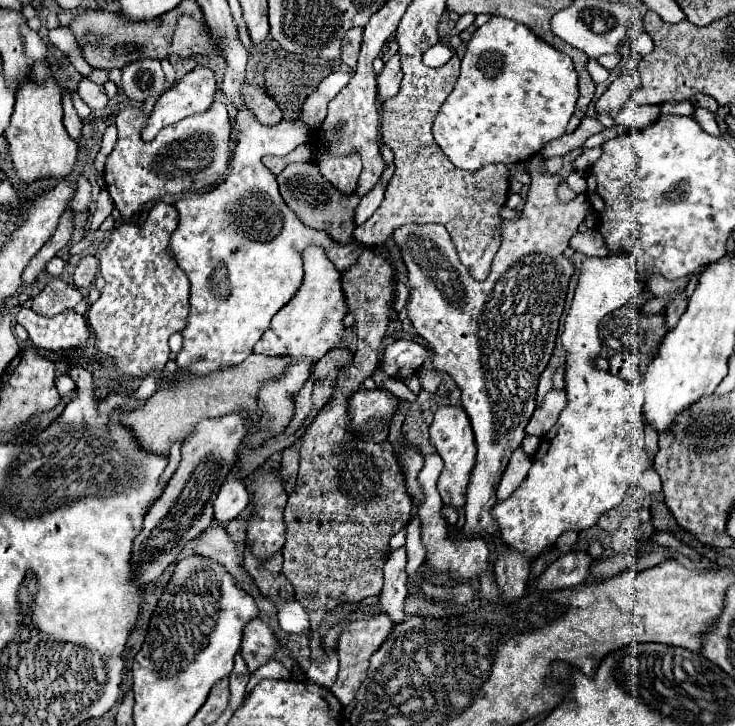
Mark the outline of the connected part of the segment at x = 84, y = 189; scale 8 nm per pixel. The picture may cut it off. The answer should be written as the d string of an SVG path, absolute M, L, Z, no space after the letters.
M83 176L77 178L77 194L71 198L67 208L73 212L73 216L89 212L89 208L91 208L91 184L87 178L83 178Z

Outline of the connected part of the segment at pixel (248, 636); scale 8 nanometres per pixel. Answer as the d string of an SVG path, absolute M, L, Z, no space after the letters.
M255 618L245 626L241 654L249 666L249 672L269 662L277 650L279 650L277 636L261 618Z

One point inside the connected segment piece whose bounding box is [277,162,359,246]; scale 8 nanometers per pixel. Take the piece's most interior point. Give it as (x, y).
(316, 202)

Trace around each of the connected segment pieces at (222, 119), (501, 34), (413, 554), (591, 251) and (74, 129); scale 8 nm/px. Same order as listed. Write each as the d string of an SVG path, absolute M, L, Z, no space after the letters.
M213 102L203 114L189 116L183 122L163 128L155 140L143 142L141 132L145 126L143 108L123 108L115 118L119 138L105 162L105 186L111 194L123 220L131 220L147 202L159 200L165 194L203 192L213 186L229 168L229 140L231 124L229 112L223 102Z
M491 16L487 24L475 30L467 44L467 52L461 60L459 80L433 122L433 138L445 156L461 170L479 170L491 162L525 162L547 142L565 134L577 96L577 72L569 56L537 38L527 26L503 16Z
M411 518L411 522L407 524L407 565L406 572L409 576L417 574L419 568L423 566L423 558L425 558L425 550L421 548L421 540L419 540L419 518Z
M587 230L587 232L577 232L573 238L571 238L571 248L581 252L581 254L587 254L587 256L607 256L607 246L605 246L605 240L599 232L595 230Z
M67 92L63 94L63 126L67 128L69 136L73 140L79 142L79 134L81 134L81 118L77 116L75 108L73 108L73 102L71 98L67 96Z

